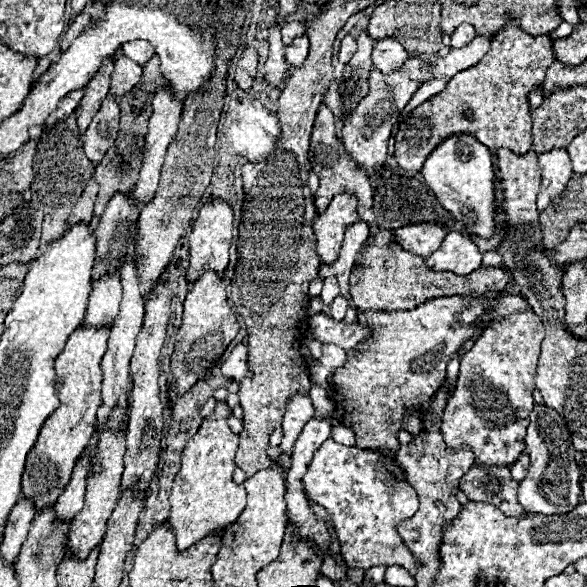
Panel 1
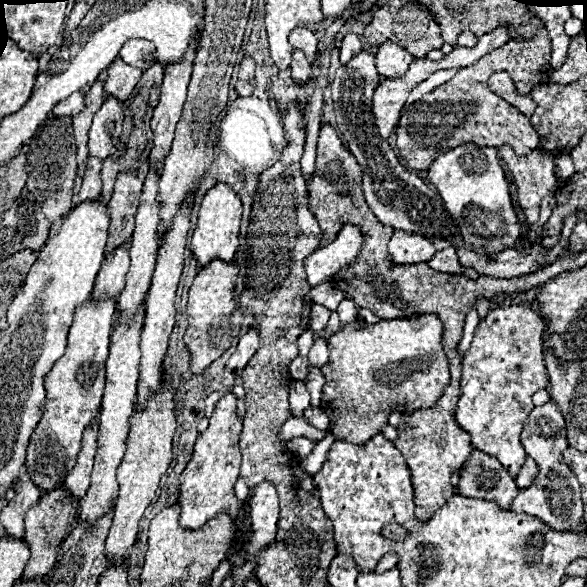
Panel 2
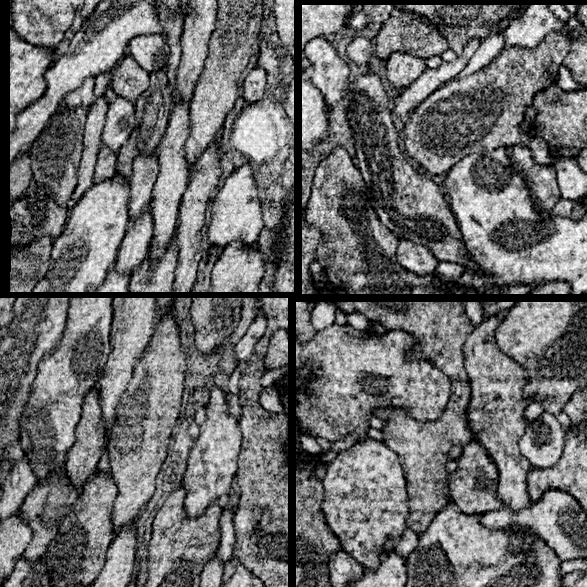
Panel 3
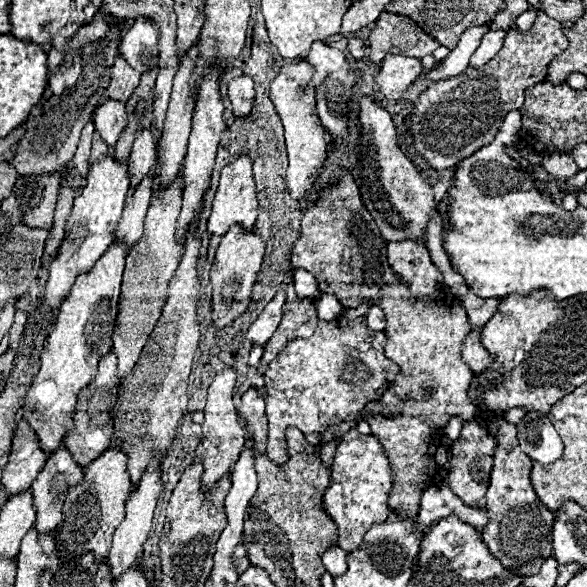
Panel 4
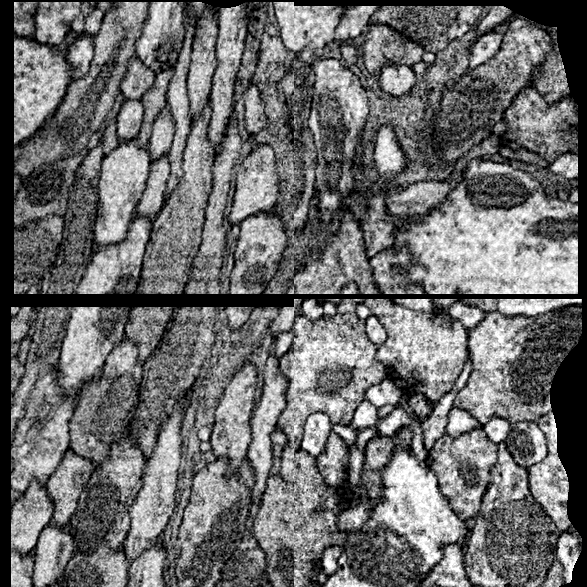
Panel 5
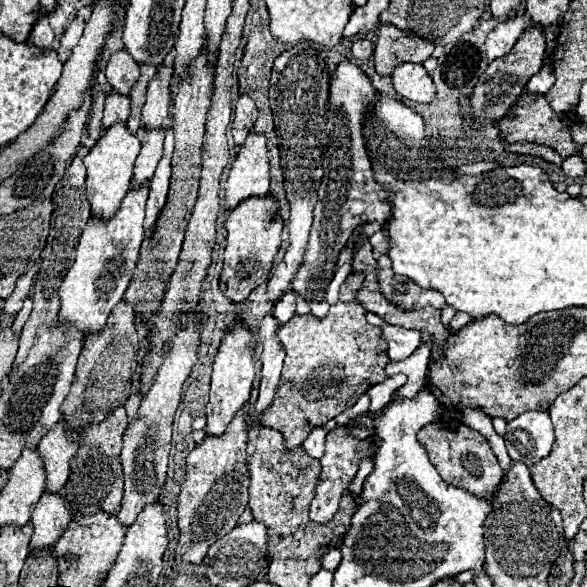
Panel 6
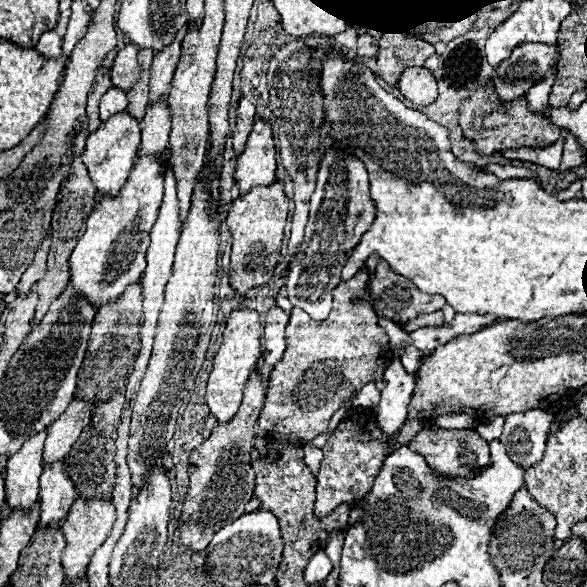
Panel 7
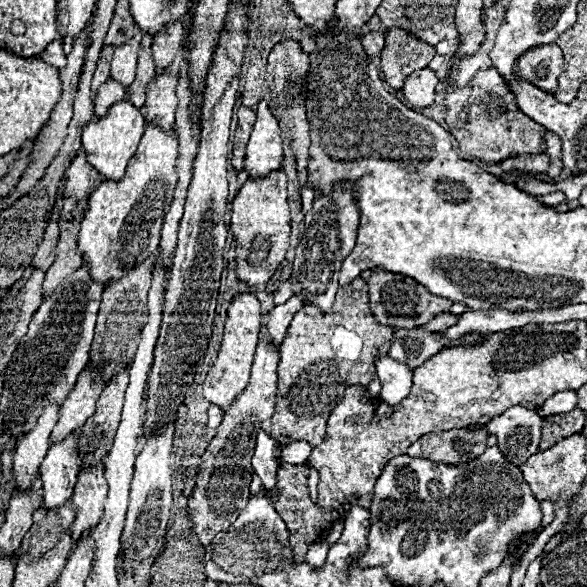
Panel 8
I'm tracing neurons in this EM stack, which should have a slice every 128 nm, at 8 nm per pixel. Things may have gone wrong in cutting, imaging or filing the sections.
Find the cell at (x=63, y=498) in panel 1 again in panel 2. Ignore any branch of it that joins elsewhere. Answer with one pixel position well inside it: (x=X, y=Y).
(x=78, y=482)

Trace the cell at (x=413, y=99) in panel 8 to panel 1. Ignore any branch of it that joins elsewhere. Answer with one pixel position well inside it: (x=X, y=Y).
(x=388, y=55)

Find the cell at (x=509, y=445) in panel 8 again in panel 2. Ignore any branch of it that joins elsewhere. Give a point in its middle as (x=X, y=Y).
(x=555, y=497)

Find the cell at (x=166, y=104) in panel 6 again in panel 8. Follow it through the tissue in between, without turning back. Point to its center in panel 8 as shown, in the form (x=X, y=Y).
(x=166, y=47)

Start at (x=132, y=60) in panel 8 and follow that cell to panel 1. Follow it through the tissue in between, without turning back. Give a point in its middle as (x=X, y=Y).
(x=126, y=74)

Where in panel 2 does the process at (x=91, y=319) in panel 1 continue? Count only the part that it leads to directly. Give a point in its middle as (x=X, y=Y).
(x=112, y=277)

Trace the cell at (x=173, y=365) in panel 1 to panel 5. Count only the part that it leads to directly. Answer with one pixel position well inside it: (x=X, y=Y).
(x=263, y=238)

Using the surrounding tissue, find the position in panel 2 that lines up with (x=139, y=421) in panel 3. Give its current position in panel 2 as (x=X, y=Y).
(x=145, y=417)

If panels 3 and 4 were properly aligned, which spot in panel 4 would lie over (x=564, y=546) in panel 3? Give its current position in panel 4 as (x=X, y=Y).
(x=562, y=538)

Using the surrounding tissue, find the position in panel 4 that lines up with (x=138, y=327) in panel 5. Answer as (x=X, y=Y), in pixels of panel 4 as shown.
(x=127, y=314)

